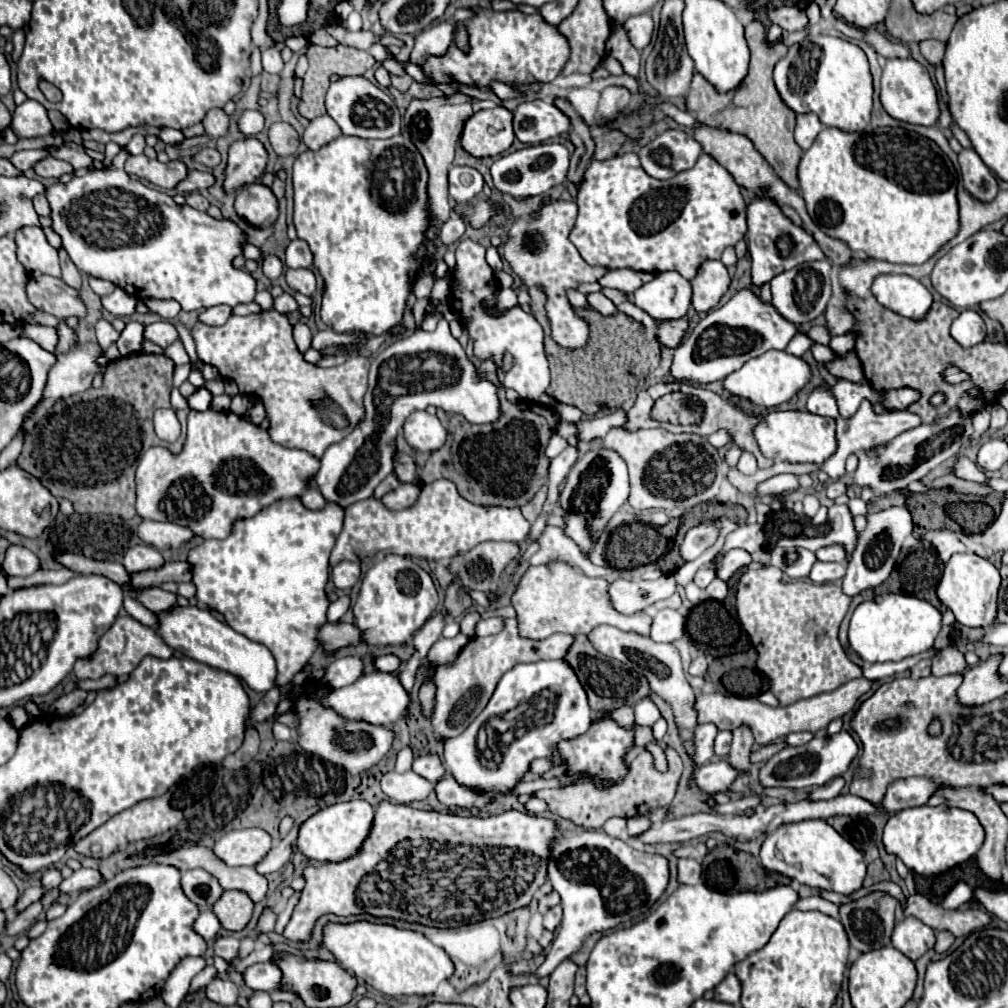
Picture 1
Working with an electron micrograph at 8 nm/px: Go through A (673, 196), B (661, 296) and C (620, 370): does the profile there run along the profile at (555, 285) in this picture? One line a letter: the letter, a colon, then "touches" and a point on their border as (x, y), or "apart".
A: touches (576, 247)
B: apart
C: touches (550, 325)

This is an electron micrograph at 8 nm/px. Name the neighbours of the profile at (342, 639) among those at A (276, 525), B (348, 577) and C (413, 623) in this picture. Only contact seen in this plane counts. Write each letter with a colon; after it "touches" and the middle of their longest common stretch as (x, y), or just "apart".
A: touches (318, 633)
B: apart
C: touches (359, 631)

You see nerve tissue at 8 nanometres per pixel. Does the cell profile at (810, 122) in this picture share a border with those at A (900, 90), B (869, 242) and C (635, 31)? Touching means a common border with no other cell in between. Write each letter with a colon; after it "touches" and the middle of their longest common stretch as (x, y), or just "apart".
A: apart
B: touches (813, 140)
C: apart

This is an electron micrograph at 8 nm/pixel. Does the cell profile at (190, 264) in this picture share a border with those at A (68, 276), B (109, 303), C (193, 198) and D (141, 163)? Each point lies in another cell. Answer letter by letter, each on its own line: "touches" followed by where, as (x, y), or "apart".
A: touches (71, 260)
B: touches (127, 292)
C: touches (195, 208)
D: touches (127, 158)

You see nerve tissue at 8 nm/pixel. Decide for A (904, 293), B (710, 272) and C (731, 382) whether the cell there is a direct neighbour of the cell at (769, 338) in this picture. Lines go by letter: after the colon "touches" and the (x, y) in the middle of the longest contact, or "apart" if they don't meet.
A: apart
B: touches (713, 308)
C: touches (752, 358)

